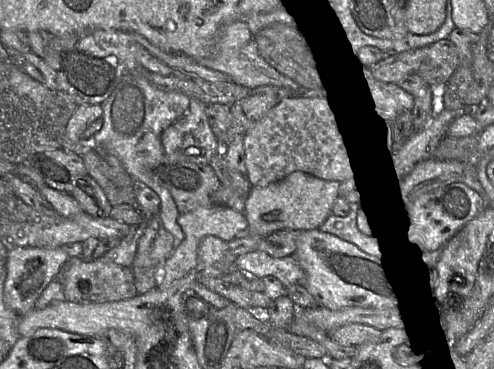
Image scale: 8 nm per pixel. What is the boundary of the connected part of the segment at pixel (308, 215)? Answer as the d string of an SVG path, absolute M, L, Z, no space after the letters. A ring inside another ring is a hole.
M294 171L265 187L252 187L243 211L248 223L248 235L228 241L223 259L215 266L204 266L199 263L203 274L213 277L222 276L233 267L238 256L257 250L259 240L274 232L319 228L331 213L332 203L337 195L339 195L338 179L322 179L303 171Z

